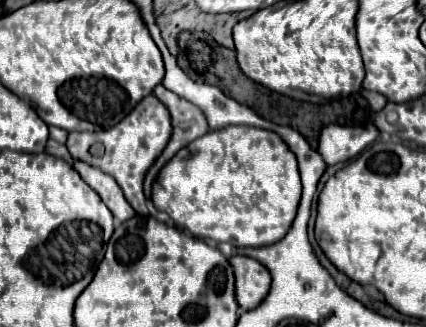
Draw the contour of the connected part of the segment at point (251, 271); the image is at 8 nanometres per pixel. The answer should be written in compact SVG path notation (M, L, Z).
M236 255L230 259L236 275L236 299L242 311L250 311L262 303L270 291L270 271L256 259Z

